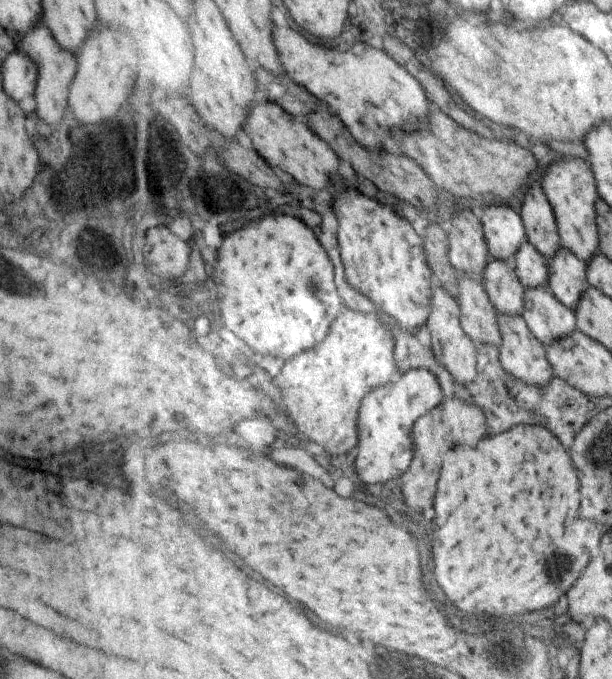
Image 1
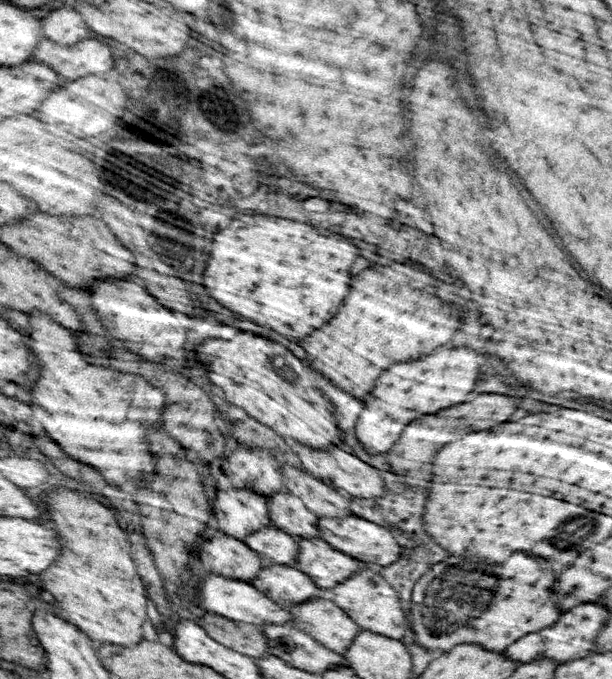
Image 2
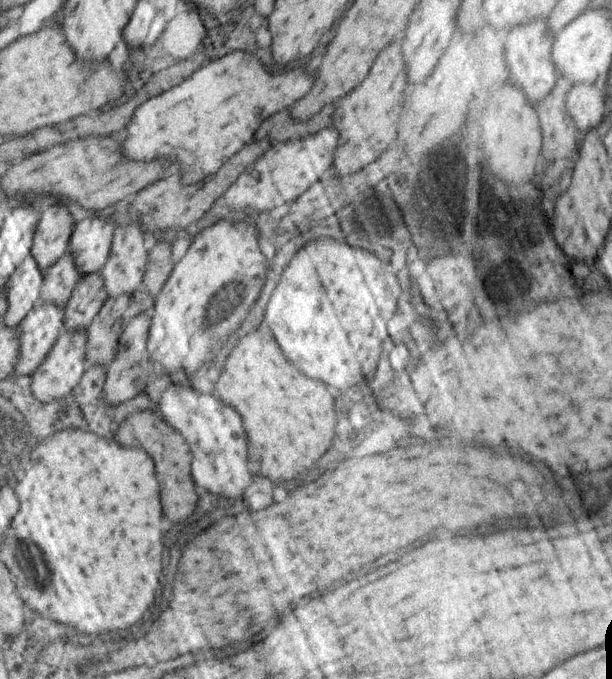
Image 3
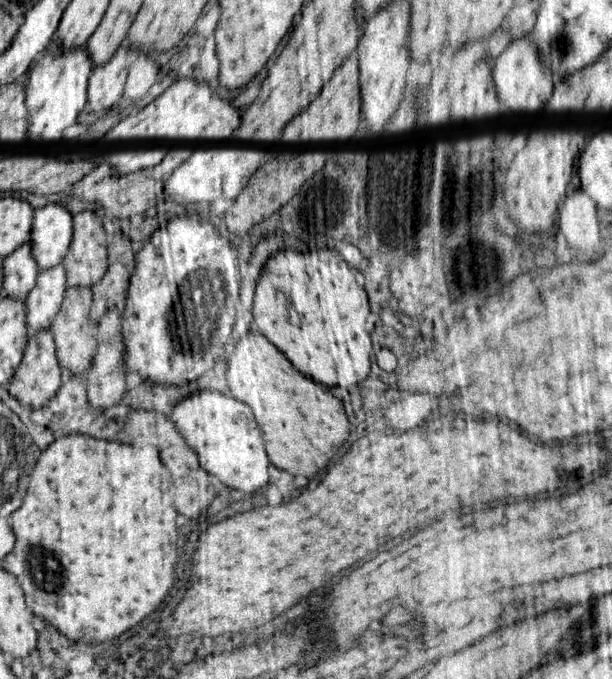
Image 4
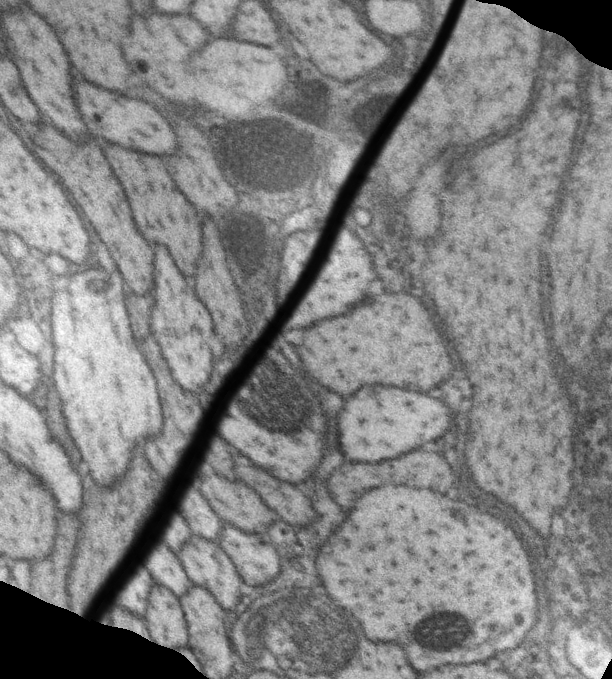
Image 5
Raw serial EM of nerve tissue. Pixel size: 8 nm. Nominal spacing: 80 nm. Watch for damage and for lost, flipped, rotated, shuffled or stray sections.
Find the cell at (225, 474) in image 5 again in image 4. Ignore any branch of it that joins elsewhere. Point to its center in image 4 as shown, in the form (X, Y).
(121, 256)

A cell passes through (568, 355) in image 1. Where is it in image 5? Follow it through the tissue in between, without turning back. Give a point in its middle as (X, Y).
(204, 618)

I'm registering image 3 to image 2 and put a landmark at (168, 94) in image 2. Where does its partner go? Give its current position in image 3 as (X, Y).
(526, 220)

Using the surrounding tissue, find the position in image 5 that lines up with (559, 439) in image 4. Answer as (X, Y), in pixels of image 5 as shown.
(531, 101)

